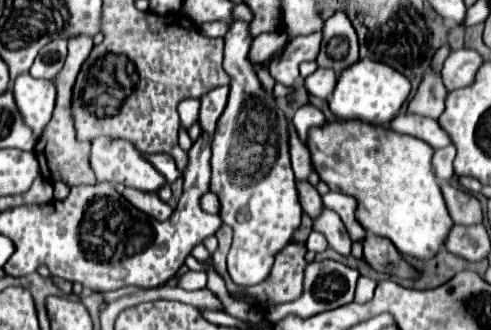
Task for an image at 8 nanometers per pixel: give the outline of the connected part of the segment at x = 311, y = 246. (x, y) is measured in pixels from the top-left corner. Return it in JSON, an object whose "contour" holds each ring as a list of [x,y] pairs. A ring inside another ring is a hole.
{"contour":[[[312,231],[310,237],[308,237],[308,243],[306,243],[306,249],[308,249],[308,251],[314,251],[314,253],[322,253],[326,247],[328,247],[326,237],[324,237],[322,233]]]}

